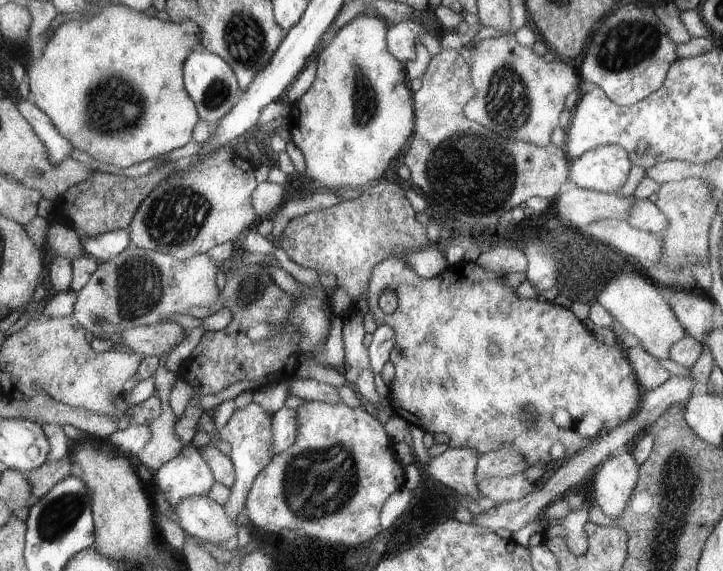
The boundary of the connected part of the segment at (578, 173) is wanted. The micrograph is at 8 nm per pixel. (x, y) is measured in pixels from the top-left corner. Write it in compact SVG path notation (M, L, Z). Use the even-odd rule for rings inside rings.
M597 146L577 160L569 160L569 178L577 188L615 194L625 184L631 166L625 148Z

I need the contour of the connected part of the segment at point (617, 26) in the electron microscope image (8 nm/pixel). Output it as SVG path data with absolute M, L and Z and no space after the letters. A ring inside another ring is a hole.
M629 2L607 16L591 36L591 44L579 66L579 76L603 90L615 104L629 108L663 86L667 70L677 58L677 44L667 38L665 26L653 14L653 6Z

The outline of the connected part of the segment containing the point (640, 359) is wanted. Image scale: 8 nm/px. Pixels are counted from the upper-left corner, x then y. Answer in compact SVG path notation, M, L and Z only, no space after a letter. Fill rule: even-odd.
M635 346L635 348L623 348L625 350L625 356L631 364L631 368L635 370L635 376L637 376L637 386L643 390L643 392L651 392L659 386L663 386L671 374L659 366L657 358L653 358L649 352L645 352L641 346Z

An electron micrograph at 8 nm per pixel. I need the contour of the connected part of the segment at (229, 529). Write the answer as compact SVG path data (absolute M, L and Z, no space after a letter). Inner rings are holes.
M209 496L187 498L179 502L173 512L177 514L181 530L195 540L223 544L233 536L237 538L239 522L233 522L225 508Z

